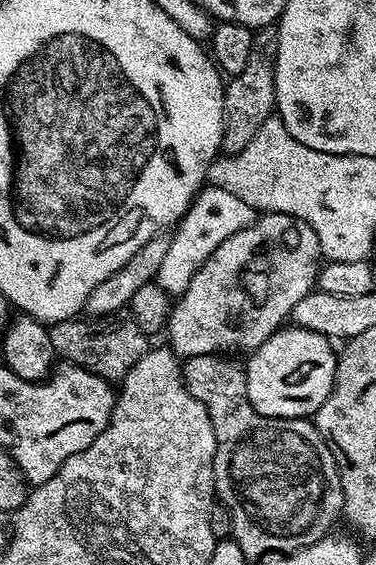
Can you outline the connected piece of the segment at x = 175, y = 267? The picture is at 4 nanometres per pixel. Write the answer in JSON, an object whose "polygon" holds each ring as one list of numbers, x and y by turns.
{"polygon":[[215,186,205,187,196,193,196,199,188,207,187,214,180,219,179,224,175,225,168,253,162,266,158,266,154,282,162,286,169,296,179,298,186,290,186,286,190,286,190,278,194,278,194,274,206,262,206,258,210,258,210,254,214,254,214,250,218,250,218,246,222,246,222,242,230,238,230,234,246,230,255,224,257,219,256,209,246,206,246,202,230,194,230,190]]}

